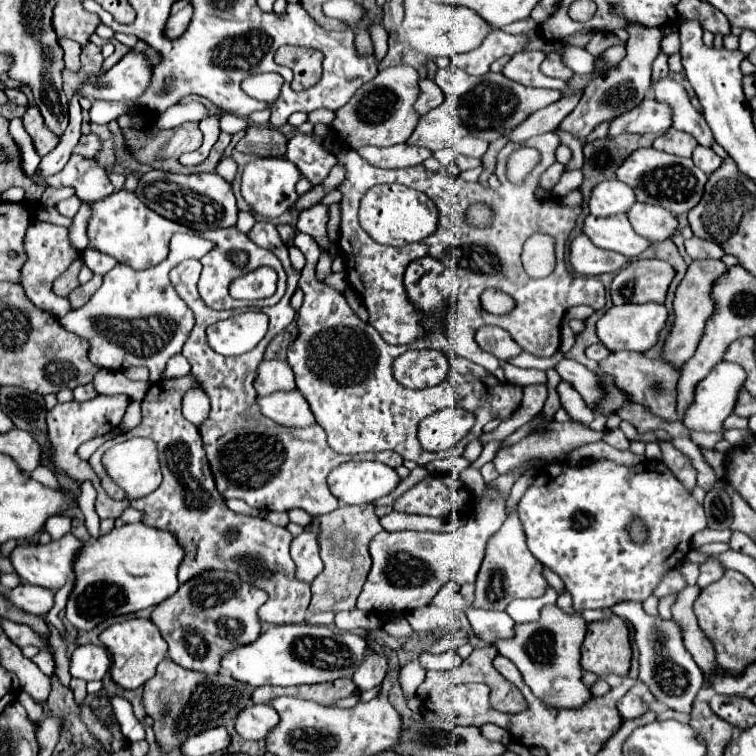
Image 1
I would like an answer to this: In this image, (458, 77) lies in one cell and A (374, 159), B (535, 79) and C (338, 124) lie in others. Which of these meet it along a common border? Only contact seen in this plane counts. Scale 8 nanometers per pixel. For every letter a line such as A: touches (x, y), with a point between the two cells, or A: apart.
A: touches (419, 146)
B: touches (528, 86)
C: touches (413, 129)

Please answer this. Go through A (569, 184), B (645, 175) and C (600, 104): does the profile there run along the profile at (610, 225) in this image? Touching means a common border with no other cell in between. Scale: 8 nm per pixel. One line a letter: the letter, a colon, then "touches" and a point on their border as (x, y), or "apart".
A: apart
B: apart
C: apart

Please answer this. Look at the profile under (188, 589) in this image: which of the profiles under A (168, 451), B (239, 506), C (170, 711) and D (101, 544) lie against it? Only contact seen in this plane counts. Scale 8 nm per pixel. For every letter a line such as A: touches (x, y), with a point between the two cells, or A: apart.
A: touches (242, 579)
B: apart
C: touches (190, 668)
D: touches (168, 596)

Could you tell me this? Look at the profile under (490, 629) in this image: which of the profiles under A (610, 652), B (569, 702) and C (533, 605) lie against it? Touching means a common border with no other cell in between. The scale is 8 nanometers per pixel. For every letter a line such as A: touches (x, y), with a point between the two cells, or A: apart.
A: apart
B: touches (506, 637)
C: touches (510, 616)

